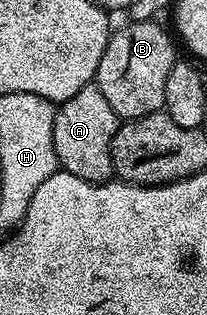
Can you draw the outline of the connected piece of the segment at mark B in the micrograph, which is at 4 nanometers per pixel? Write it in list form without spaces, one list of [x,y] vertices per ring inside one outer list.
[[[137,20],[128,22],[125,28],[120,28],[111,33],[106,42],[106,50],[102,54],[102,62],[98,62],[98,70],[94,81],[95,87],[102,90],[106,102],[114,106],[117,116],[121,121],[133,120],[146,114],[161,111],[166,98],[166,78],[178,59],[176,48],[168,37],[166,29],[156,20]]]

